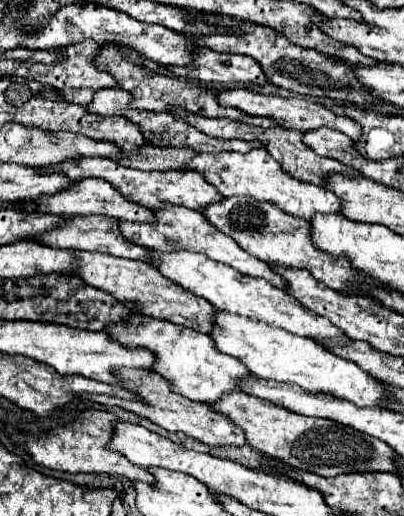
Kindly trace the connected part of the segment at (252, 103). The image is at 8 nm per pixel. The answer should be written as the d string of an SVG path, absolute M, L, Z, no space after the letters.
M231 89L231 91L221 91L219 93L219 103L229 105L229 107L237 107L249 115L259 115L259 117L273 117L279 123L283 123L285 127L293 127L293 129L301 129L301 131L311 131L311 129L319 129L319 127L327 127L327 129L335 129L341 131L345 135L349 135L353 141L361 139L361 125L349 117L341 117L335 115L333 111L329 111L327 107L307 101L307 99L299 99L299 97L277 97L277 95L259 95L253 93L251 89Z

